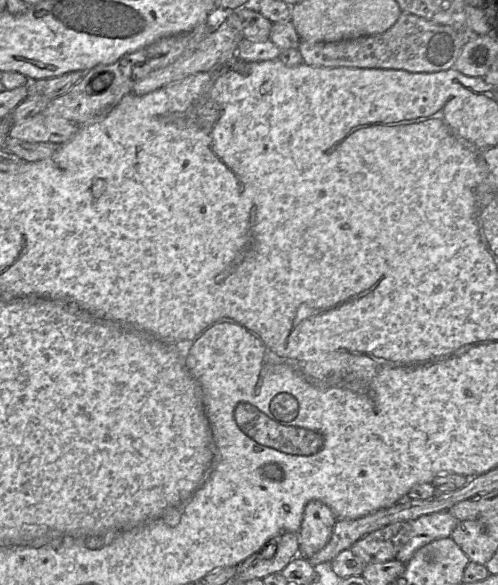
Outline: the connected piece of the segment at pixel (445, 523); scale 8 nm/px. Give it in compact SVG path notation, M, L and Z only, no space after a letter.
M443 510L404 522L411 522L411 538L399 550L395 560L406 564L421 547L434 540L450 537L459 520L448 510Z

